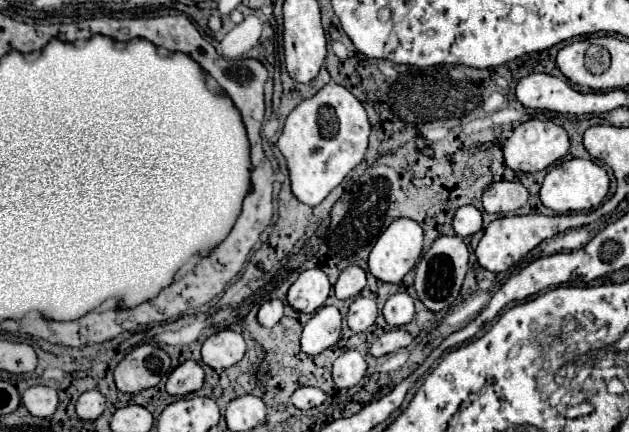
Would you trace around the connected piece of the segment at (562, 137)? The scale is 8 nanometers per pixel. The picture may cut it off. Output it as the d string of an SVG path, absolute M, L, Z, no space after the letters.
M532 119L532 121L526 121L526 123L518 125L514 129L514 133L506 139L506 143L504 143L504 161L514 171L536 173L536 171L542 171L542 169L550 167L560 157L564 157L568 153L568 149L570 149L570 139L568 139L568 133L562 127L558 127L552 121Z

